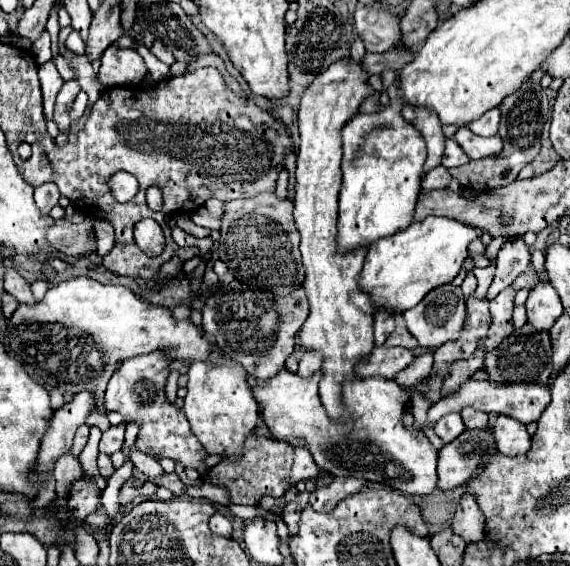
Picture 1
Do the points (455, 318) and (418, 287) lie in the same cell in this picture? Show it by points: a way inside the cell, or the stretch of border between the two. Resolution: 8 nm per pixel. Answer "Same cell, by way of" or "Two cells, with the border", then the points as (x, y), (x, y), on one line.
Two cells, with the border (400, 318), (407, 309), (411, 309), (411, 307), (419, 304), (427, 293), (441, 285), (452, 283)

